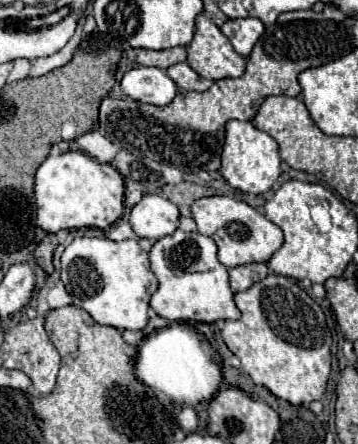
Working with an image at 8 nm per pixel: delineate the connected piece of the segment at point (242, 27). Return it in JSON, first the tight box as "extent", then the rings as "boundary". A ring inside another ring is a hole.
{"extent":[221,17,263,57],"boundary":[[[243,17],[243,19],[227,19],[221,27],[221,33],[231,41],[233,49],[247,57],[257,43],[259,35],[263,33],[263,23],[255,17]]]}

